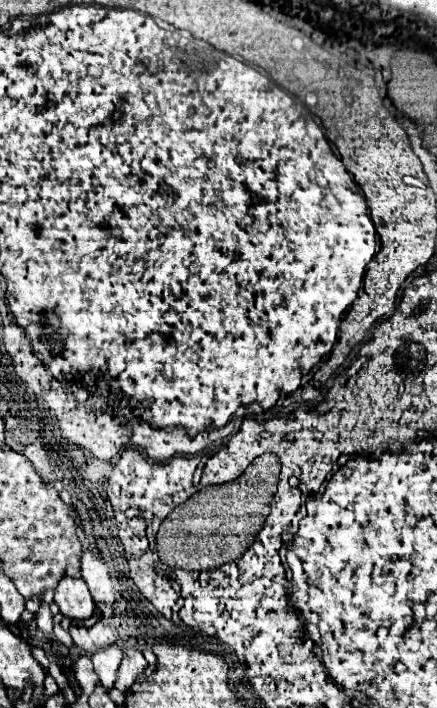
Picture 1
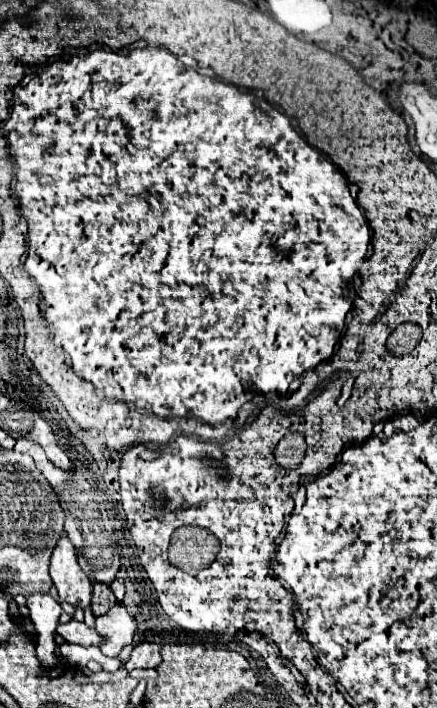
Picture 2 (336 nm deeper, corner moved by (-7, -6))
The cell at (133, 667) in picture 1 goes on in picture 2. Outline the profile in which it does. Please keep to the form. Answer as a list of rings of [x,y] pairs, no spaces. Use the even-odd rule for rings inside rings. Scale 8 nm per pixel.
[[[140,642],[134,646],[130,660],[124,664],[124,668],[130,672],[134,668],[156,668],[162,662],[160,658],[160,646],[152,642]]]

